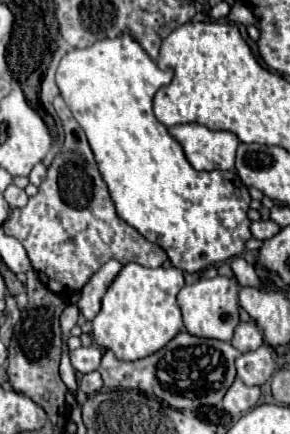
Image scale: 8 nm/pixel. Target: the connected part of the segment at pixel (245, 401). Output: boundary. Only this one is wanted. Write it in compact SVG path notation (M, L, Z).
M237 378L237 380L233 382L233 386L227 390L225 398L223 398L223 408L225 408L225 412L229 412L231 416L243 414L243 412L251 410L251 408L257 404L259 396L261 396L259 386L245 386L243 380Z

